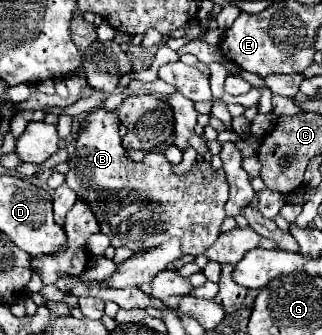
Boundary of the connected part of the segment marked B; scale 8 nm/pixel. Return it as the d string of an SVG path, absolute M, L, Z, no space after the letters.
M96 109L82 123L82 133L76 141L74 153L70 155L70 171L66 173L66 185L78 195L80 201L88 203L98 219L100 231L110 237L112 247L128 247L132 253L142 253L146 249L162 245L168 237L178 237L182 241L184 255L204 253L220 235L220 225L226 217L224 205L228 201L228 181L224 169L214 169L208 161L196 161L190 171L176 175L172 163L162 151L150 151L142 161L132 161L120 145L118 117L112 111Z

